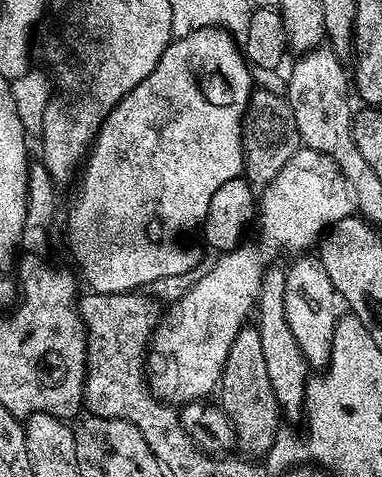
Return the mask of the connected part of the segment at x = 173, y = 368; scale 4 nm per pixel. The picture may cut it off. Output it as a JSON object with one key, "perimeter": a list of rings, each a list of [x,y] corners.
{"perimeter":[[[305,146],[299,147],[288,162],[284,162],[284,170],[272,178],[270,184],[261,189],[256,200],[256,228],[258,224],[258,244],[243,242],[231,252],[221,253],[215,259],[212,270],[204,274],[192,286],[192,290],[184,293],[179,300],[169,305],[170,309],[163,311],[158,317],[158,325],[150,333],[150,342],[144,361],[146,369],[146,384],[153,396],[158,388],[166,388],[166,399],[163,404],[181,406],[191,404],[194,400],[205,401],[210,391],[219,387],[224,362],[228,358],[228,350],[232,350],[232,342],[236,342],[236,334],[247,323],[246,315],[253,313],[260,294],[262,279],[270,260],[281,252],[302,254],[313,249],[319,243],[320,237],[333,228],[336,222],[355,215],[354,193],[350,184],[344,178],[340,166],[328,158],[328,154],[320,154],[320,150],[312,150]]]}

